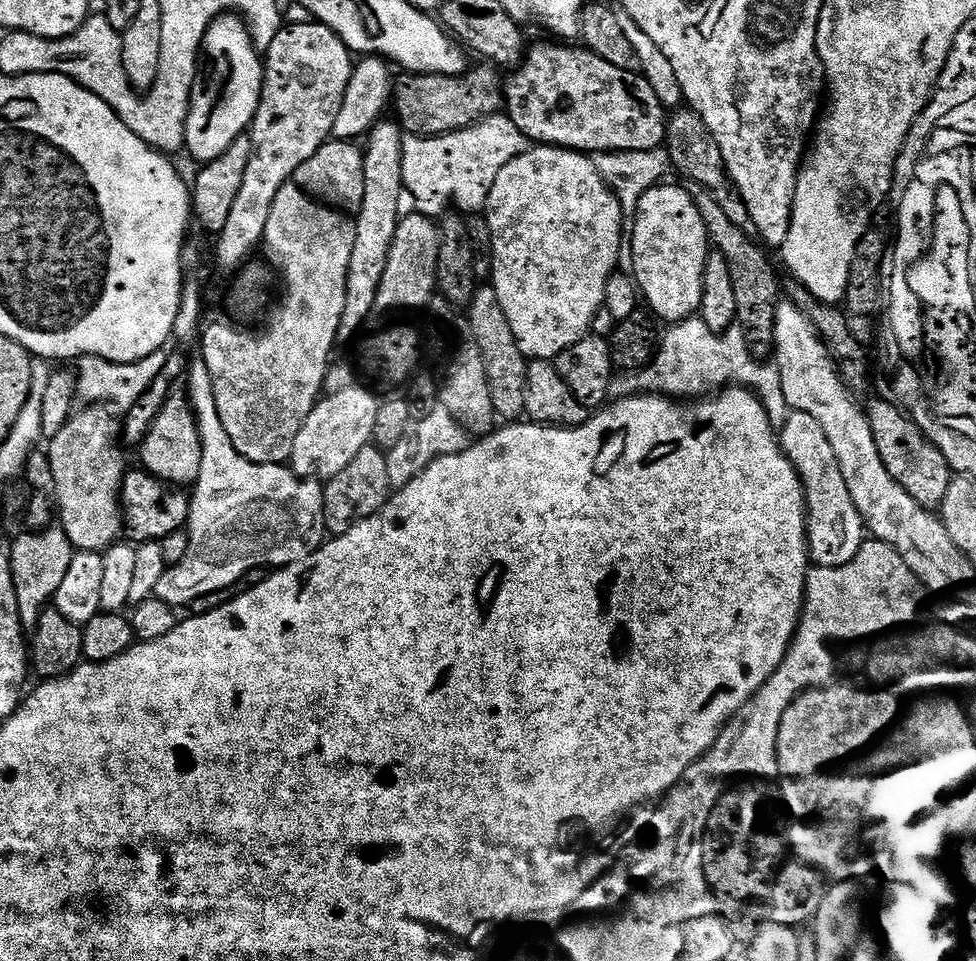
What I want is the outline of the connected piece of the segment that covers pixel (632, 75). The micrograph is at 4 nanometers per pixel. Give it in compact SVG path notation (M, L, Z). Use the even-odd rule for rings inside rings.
M554 42L556 44L536 44L527 49L526 55L520 61L516 72L512 77L505 79L502 84L502 91L506 101L506 115L512 119L514 126L518 126L518 130L522 130L522 134L527 136L529 141L535 142L540 146L555 146L557 148L571 148L574 152L582 152L585 154L603 154L605 152L637 152L638 150L650 151L651 148L659 148L665 143L668 126L666 123L665 106L658 100L654 89L650 86L650 82L639 71L632 68L619 68L614 66L614 62L606 62L606 58L602 58L598 53L593 52L587 46L579 46L580 48L571 48L572 44L568 42Z

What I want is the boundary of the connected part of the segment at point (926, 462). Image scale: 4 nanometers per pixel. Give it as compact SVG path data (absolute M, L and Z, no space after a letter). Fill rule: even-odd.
M875 399L866 404L866 411L870 430L874 430L874 443L878 446L878 454L882 454L882 462L886 462L886 470L890 470L890 478L894 478L918 506L939 509L954 475L948 457L928 440L907 411L886 399Z

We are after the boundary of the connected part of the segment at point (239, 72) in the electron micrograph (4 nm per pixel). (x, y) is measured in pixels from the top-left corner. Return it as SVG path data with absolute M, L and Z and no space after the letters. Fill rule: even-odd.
M228 14L216 19L200 47L200 63L185 124L186 152L199 162L218 158L218 154L230 150L234 138L251 129L262 98L264 60L261 49L257 48L247 25L232 20Z

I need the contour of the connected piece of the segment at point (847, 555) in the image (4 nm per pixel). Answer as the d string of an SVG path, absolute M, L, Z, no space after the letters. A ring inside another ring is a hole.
M789 411L786 422L778 430L780 449L790 458L796 468L800 480L804 484L804 497L808 503L808 555L809 561L819 568L833 568L845 565L854 560L858 550L862 550L866 539L866 525L862 514L858 514L858 506L854 506L854 498L850 498L850 490L846 487L846 478L842 478L842 469L838 467L838 458L834 458L834 450L826 439L820 423L805 412Z

